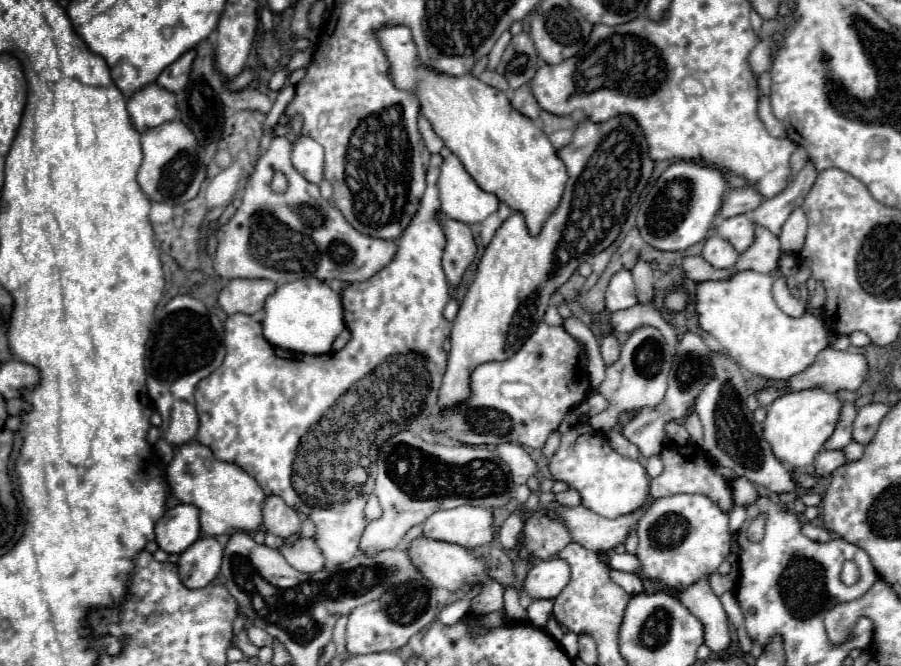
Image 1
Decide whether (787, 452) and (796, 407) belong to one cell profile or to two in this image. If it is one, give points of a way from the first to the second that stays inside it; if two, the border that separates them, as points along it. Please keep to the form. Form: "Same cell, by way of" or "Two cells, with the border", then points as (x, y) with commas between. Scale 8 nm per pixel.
Same cell, by way of (791, 448), (786, 416)

